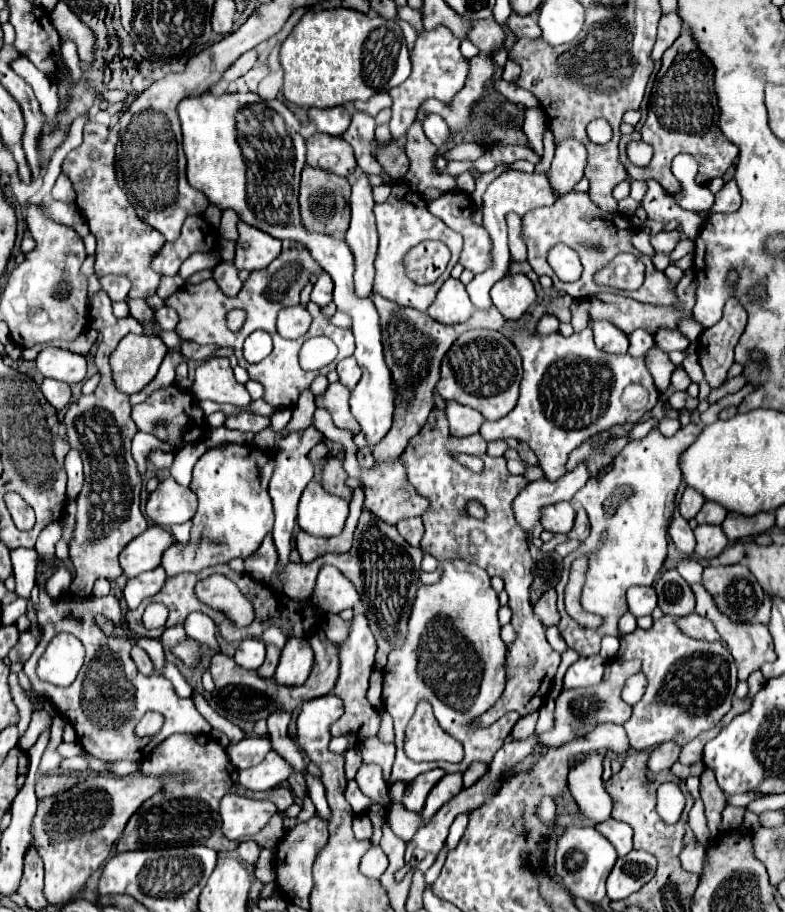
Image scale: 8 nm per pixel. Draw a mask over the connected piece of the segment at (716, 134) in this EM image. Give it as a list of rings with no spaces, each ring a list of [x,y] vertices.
[[[683,26],[681,36],[675,40],[675,44],[663,54],[663,64],[655,80],[655,92],[651,94],[651,110],[655,114],[653,118],[647,118],[645,126],[639,130],[641,140],[651,144],[655,154],[649,166],[639,168],[625,160],[625,168],[631,178],[643,180],[653,178],[657,180],[665,192],[675,194],[679,192],[679,180],[671,174],[671,160],[679,152],[687,152],[697,158],[699,162],[699,174],[697,184],[705,184],[711,178],[723,176],[727,168],[737,158],[737,146],[729,142],[721,128],[719,128],[719,104],[715,94],[715,82],[713,82],[713,64],[707,60],[707,56],[699,50],[693,32],[689,26]]]

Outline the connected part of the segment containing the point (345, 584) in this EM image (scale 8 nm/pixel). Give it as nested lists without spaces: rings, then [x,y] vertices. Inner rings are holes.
[[[321,566],[313,600],[323,612],[337,614],[341,610],[353,608],[359,602],[359,592],[355,592],[351,580],[347,580],[335,566]]]

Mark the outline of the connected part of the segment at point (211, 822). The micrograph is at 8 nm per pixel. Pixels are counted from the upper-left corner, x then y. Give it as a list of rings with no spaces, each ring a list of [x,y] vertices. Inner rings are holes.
[[[175,734],[163,740],[147,760],[141,764],[141,772],[201,772],[189,784],[177,784],[169,780],[161,792],[151,796],[127,822],[121,840],[117,842],[117,852],[131,850],[159,850],[159,848],[177,848],[177,846],[207,846],[217,852],[235,850],[239,840],[227,840],[221,832],[219,800],[229,794],[247,794],[239,786],[237,768],[229,762],[225,748],[211,740],[211,736],[195,734]]]

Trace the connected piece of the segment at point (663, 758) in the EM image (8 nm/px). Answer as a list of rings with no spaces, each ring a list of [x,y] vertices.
[[[663,742],[663,744],[659,744],[657,748],[651,750],[647,768],[649,768],[651,772],[661,772],[661,770],[665,770],[665,768],[671,768],[671,766],[677,762],[679,752],[681,752],[681,746],[679,746],[679,744]]]

